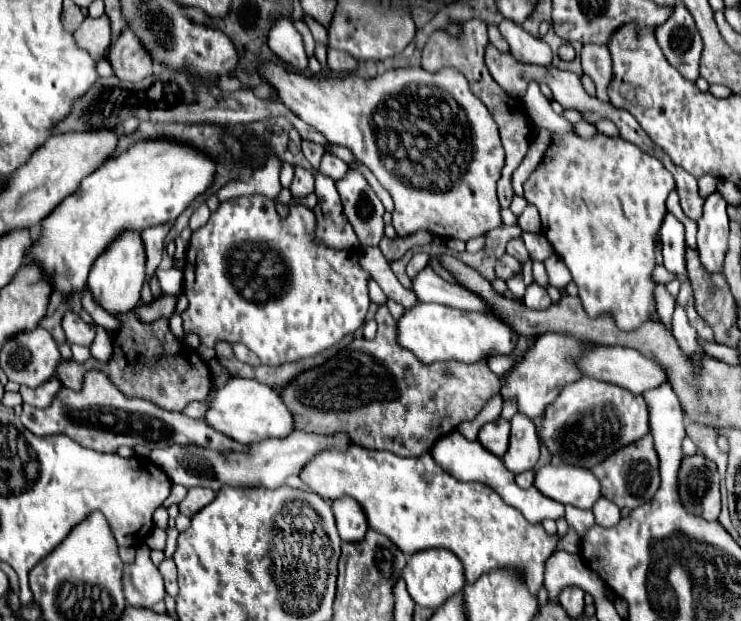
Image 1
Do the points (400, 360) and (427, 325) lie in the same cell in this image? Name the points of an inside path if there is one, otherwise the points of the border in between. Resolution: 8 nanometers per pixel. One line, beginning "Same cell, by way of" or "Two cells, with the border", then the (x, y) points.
Two cells, with the border (398, 322), (396, 324), (396, 338), (400, 346), (404, 347), (404, 350), (411, 351), (423, 363), (450, 361)

